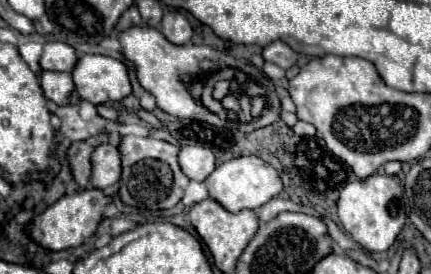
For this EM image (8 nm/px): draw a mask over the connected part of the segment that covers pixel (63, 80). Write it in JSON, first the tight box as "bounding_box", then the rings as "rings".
{"bounding_box":[41,72,75,106],"rings":[[[41,72],[41,90],[47,100],[55,102],[57,106],[65,106],[75,90],[75,84],[67,72]]]}

